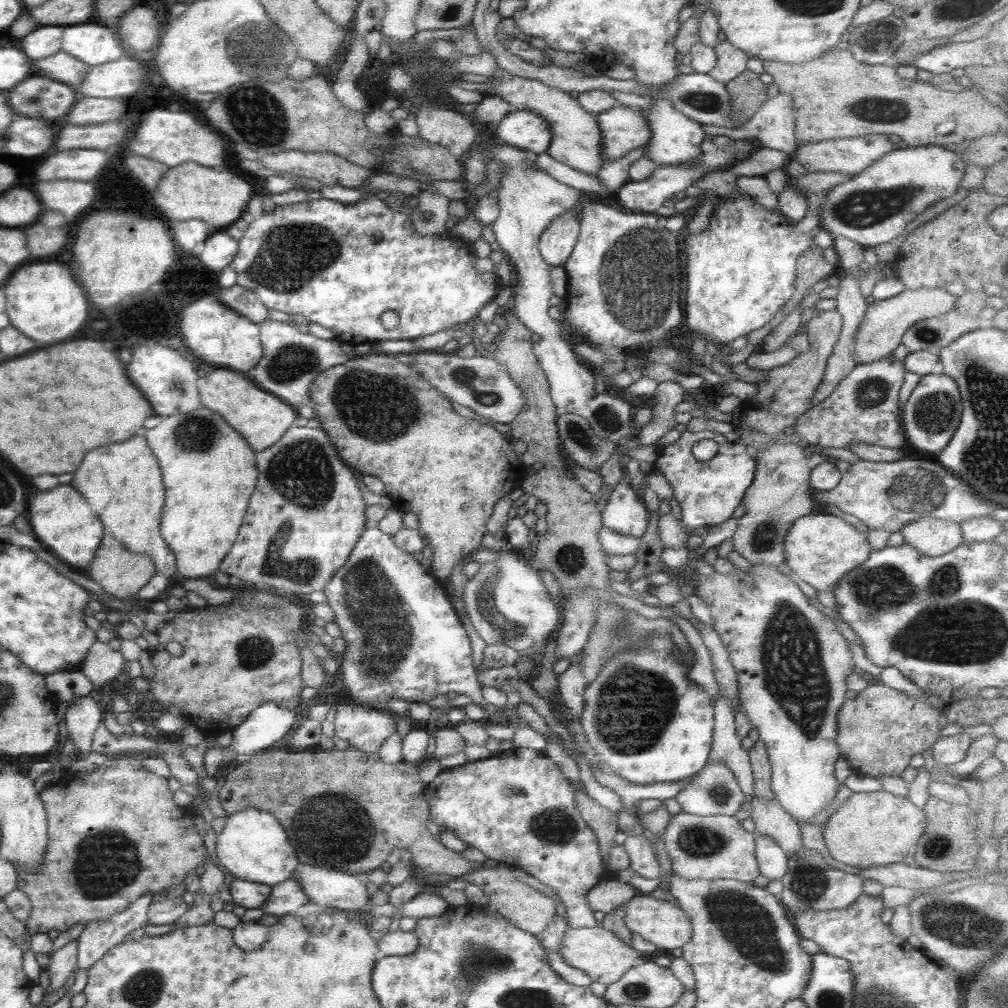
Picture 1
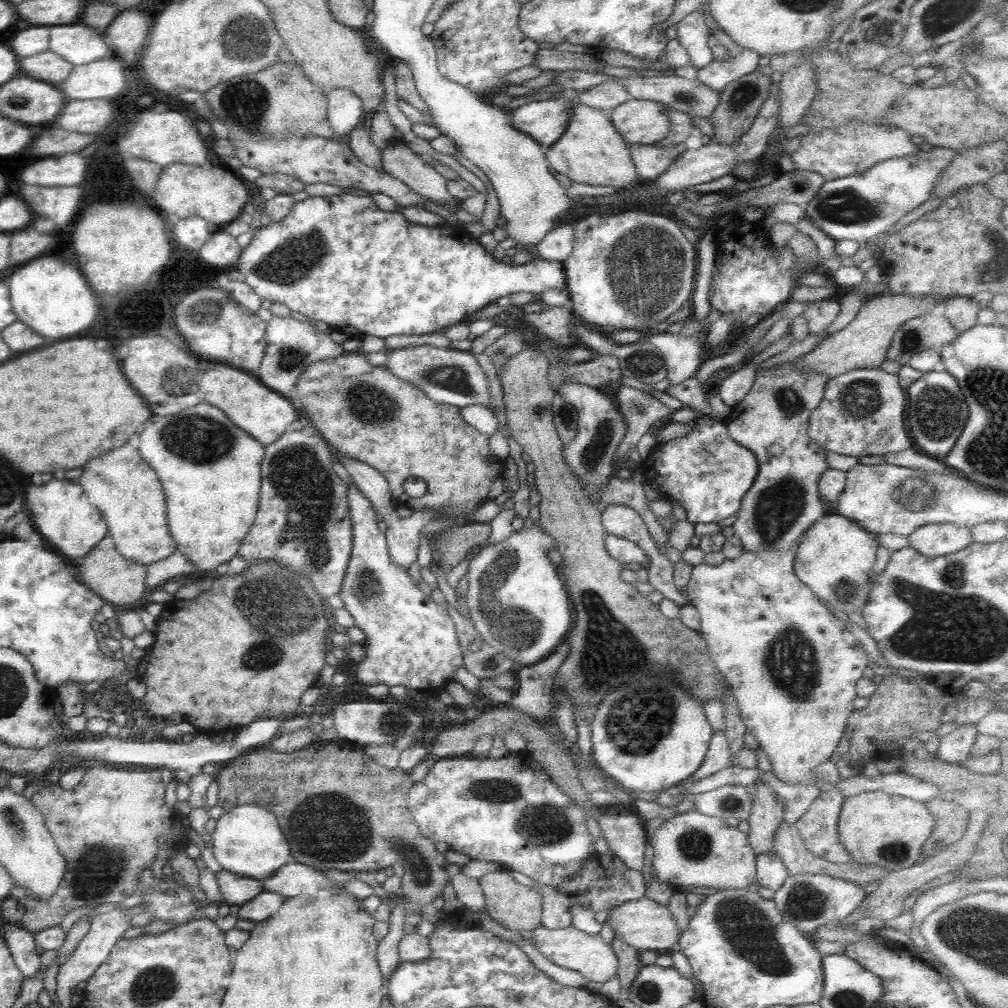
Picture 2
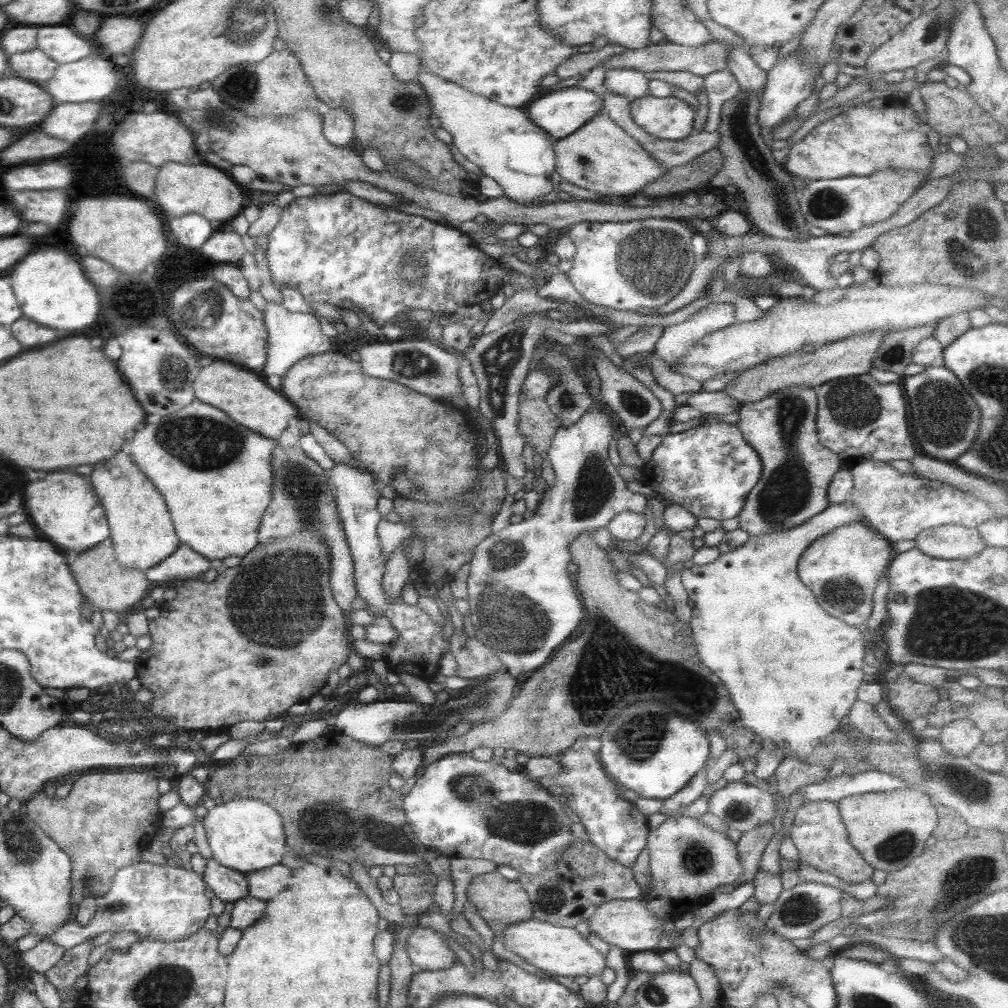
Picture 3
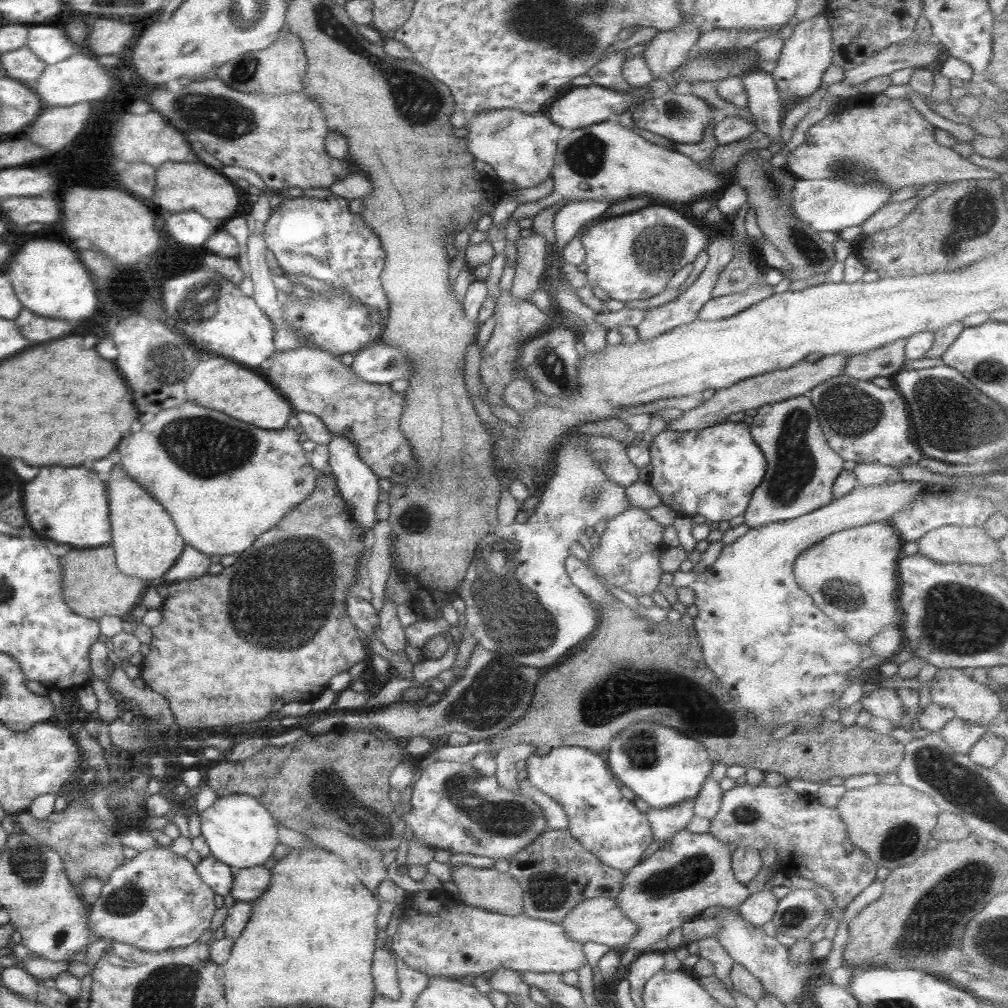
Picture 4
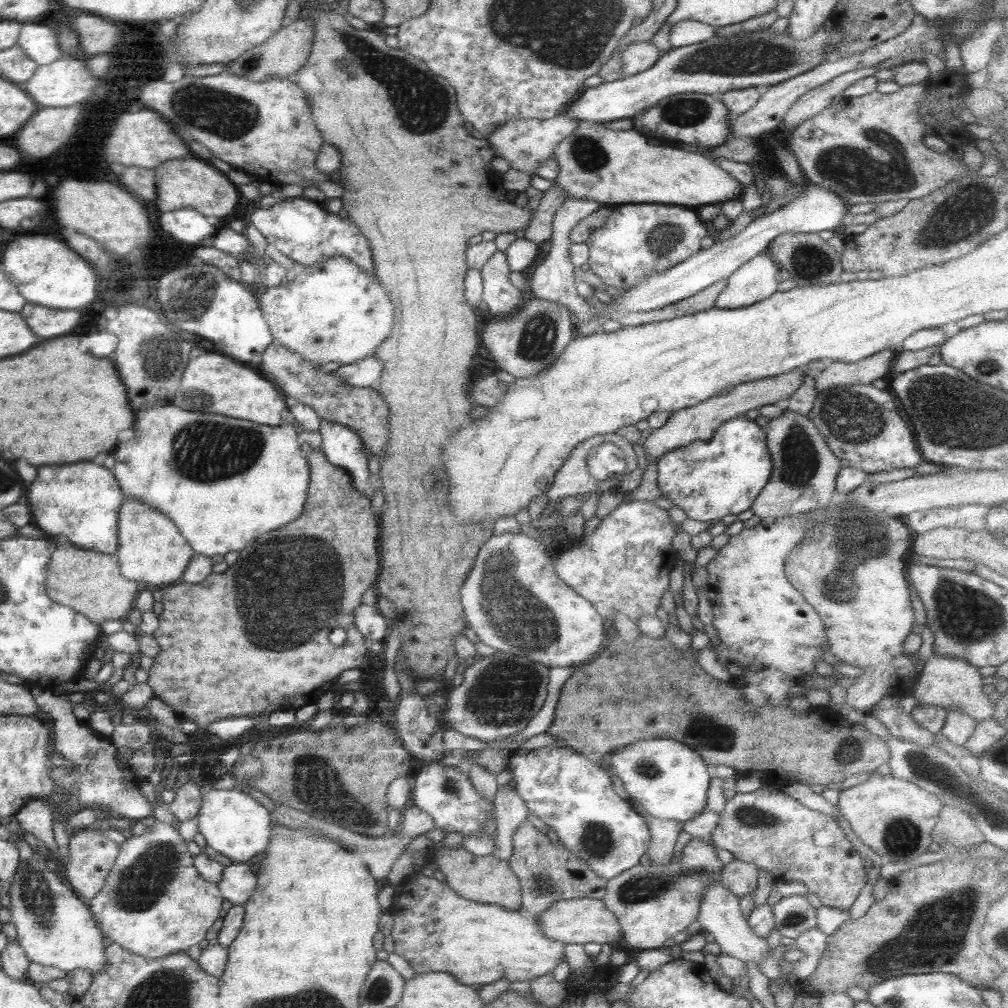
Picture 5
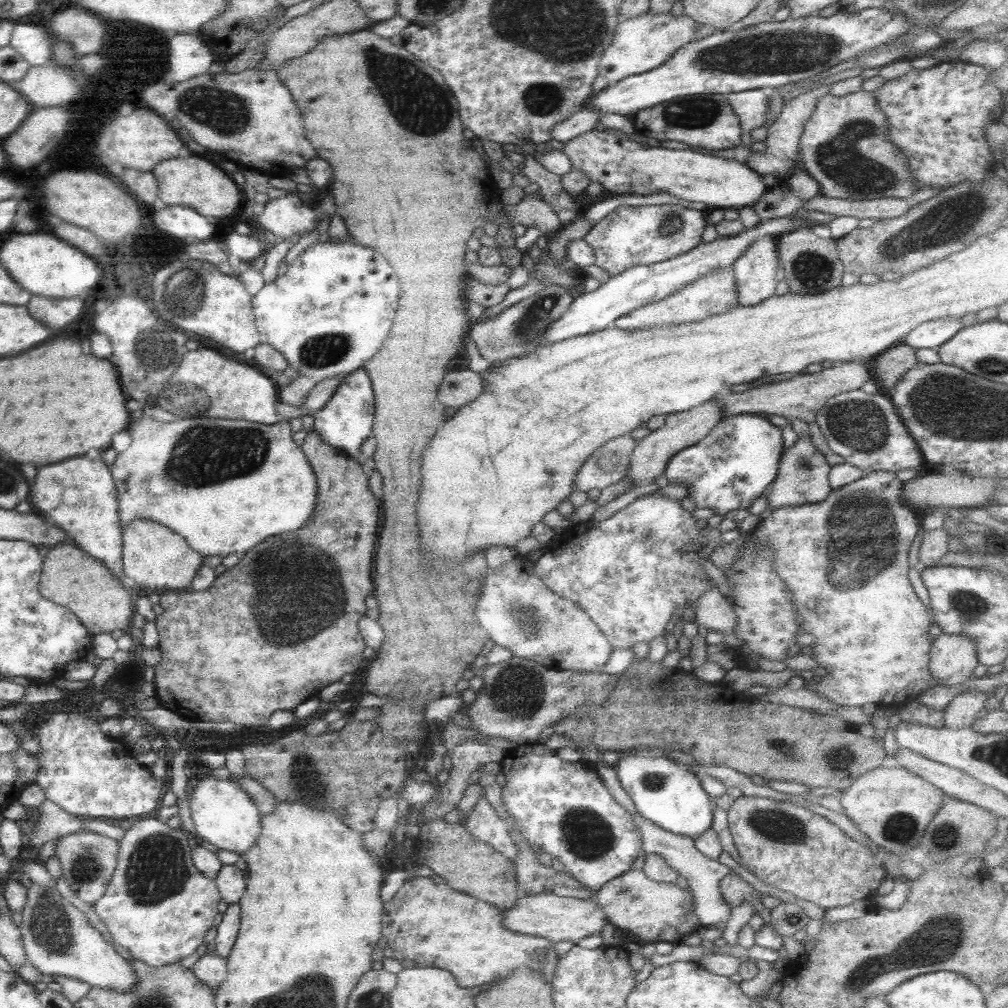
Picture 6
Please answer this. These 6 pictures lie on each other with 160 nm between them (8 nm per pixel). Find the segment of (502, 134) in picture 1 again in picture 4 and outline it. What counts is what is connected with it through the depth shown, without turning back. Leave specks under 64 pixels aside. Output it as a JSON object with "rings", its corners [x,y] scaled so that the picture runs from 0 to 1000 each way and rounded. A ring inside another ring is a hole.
{"rings":[[[582,84],[577,86],[565,86],[555,98],[549,99],[540,107],[539,113],[549,123],[557,126],[559,129],[573,128],[579,125],[586,125],[593,121],[609,119],[619,112],[622,107],[630,108],[632,102],[637,101],[637,97],[632,97],[630,93],[614,93],[614,90],[606,89],[597,85]]]}

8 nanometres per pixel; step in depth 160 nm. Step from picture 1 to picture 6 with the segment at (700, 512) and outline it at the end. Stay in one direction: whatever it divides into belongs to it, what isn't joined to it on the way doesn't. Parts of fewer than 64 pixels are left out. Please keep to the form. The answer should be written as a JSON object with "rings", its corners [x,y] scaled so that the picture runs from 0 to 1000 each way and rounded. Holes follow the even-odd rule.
{"rings":[[[730,411],[718,414],[703,427],[699,435],[672,448],[663,456],[656,478],[668,482],[673,480],[675,483],[679,480],[678,484],[683,488],[684,496],[689,500],[689,504],[703,506],[708,511],[719,511],[731,505],[742,506],[751,494],[757,492],[763,480],[767,479],[777,444],[774,426],[763,420],[759,411]]]}

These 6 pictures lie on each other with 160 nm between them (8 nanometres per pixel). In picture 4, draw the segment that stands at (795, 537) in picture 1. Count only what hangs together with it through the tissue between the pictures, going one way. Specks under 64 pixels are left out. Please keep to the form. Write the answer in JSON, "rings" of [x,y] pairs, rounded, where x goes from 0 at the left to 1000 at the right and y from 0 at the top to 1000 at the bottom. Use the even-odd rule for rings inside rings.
{"rings":[[[876,517],[839,524],[813,534],[813,538],[790,552],[786,562],[787,574],[791,581],[806,593],[807,599],[823,613],[844,637],[861,641],[862,635],[868,629],[884,621],[890,624],[893,619],[895,609],[889,598],[889,562],[894,553],[892,542],[895,540],[891,530]]]}

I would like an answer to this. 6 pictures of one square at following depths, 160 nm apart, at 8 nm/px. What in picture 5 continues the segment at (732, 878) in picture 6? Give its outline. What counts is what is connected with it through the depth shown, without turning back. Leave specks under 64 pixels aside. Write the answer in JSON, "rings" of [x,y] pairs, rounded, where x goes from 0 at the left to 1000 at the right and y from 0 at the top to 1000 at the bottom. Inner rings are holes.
{"rings":[[[727,852],[714,861],[712,873],[725,887],[732,891],[743,887],[751,879],[752,861],[747,856],[735,855]]]}

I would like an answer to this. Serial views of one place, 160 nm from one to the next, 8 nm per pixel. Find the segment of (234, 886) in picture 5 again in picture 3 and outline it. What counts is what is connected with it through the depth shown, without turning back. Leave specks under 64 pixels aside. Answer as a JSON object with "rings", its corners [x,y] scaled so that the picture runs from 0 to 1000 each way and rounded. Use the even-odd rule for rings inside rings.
{"rings":[[[275,856],[259,863],[242,866],[245,888],[261,894],[270,892],[286,878],[288,863],[289,861]]]}

